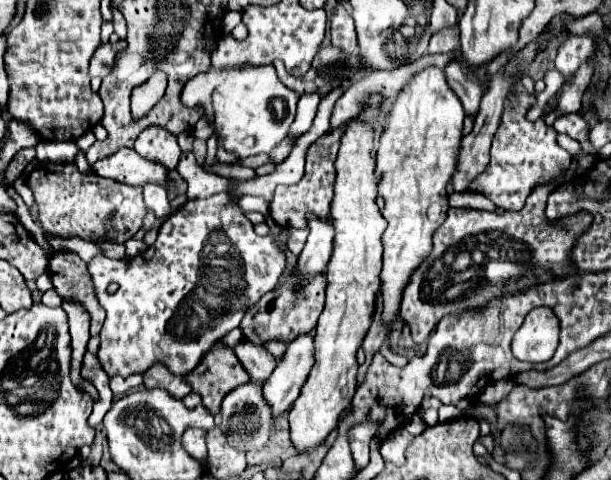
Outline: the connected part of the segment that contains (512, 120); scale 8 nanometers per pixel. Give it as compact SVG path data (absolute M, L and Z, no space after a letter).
M520 91L518 103L508 103L504 107L504 117L492 141L492 159L486 171L470 185L472 191L486 195L504 211L520 211L534 185L546 183L558 169L572 163L572 155L558 145L558 133L554 127L546 125L544 117L526 121L526 111L532 103L534 99L526 91Z

